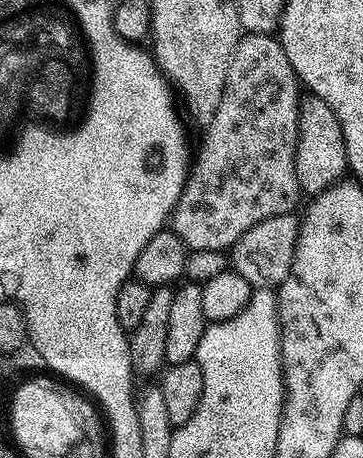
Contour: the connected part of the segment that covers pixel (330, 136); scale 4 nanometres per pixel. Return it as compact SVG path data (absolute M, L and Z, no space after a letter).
M308 94L299 105L299 136L297 153L294 154L294 173L300 190L311 197L319 195L344 178L347 170L345 137L341 133L337 113L333 113L333 109L329 109L329 105L316 95Z

